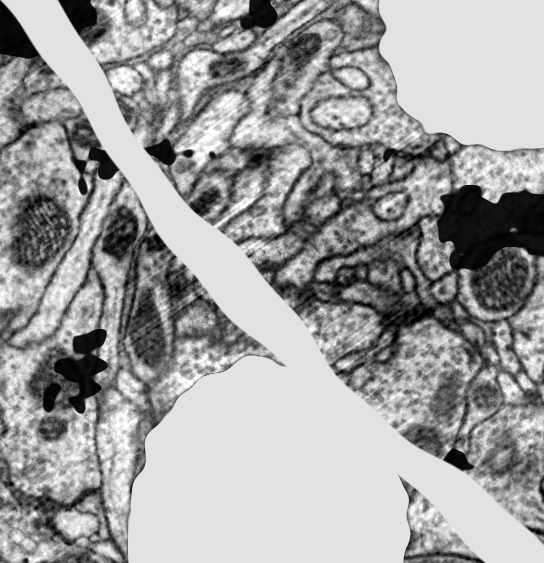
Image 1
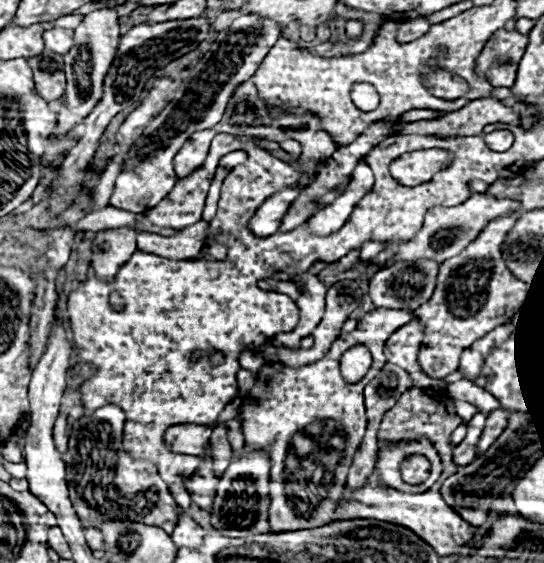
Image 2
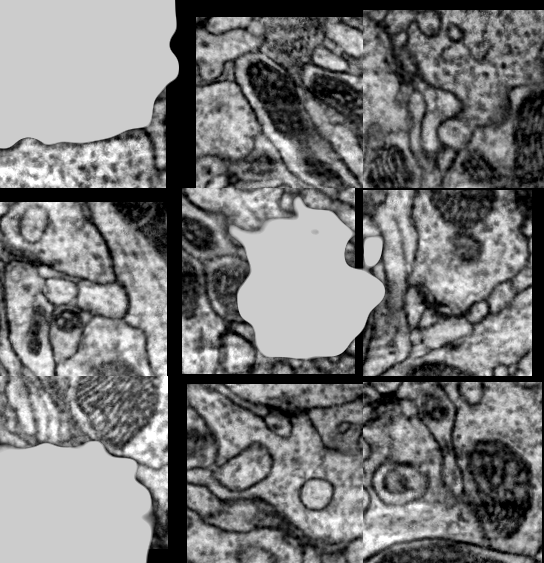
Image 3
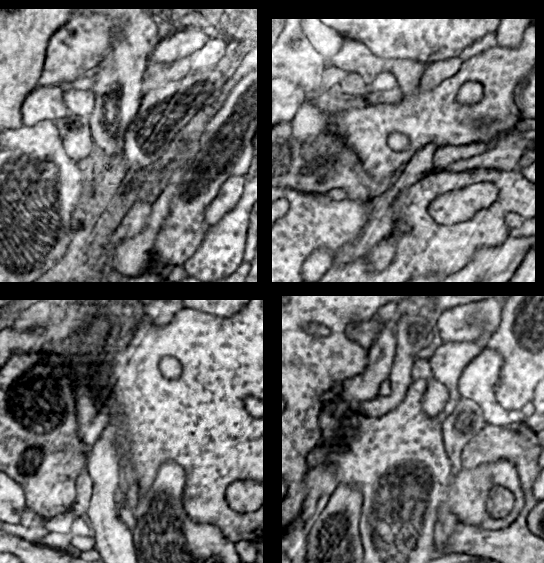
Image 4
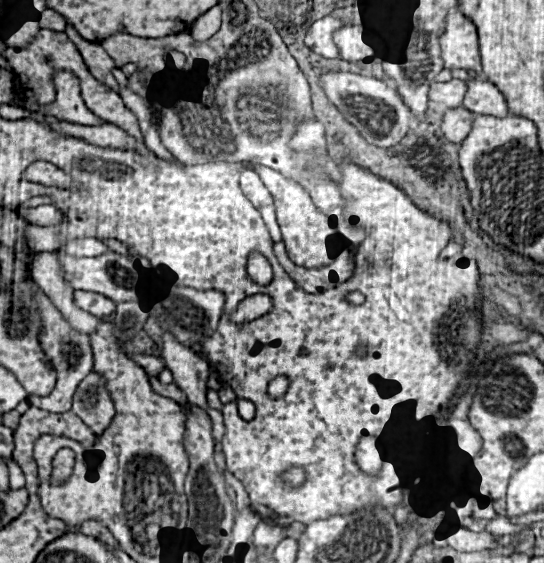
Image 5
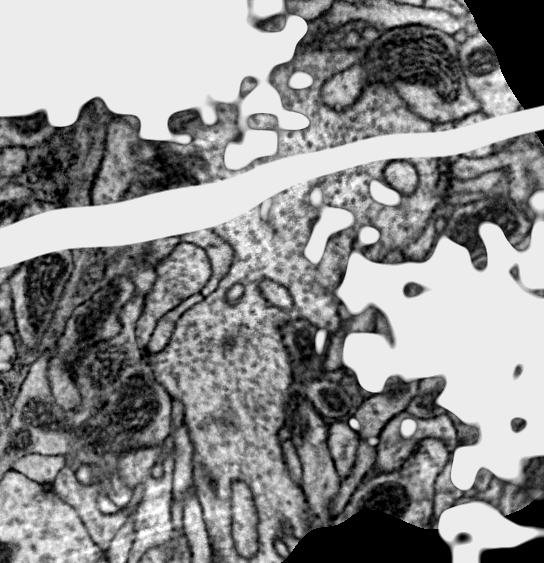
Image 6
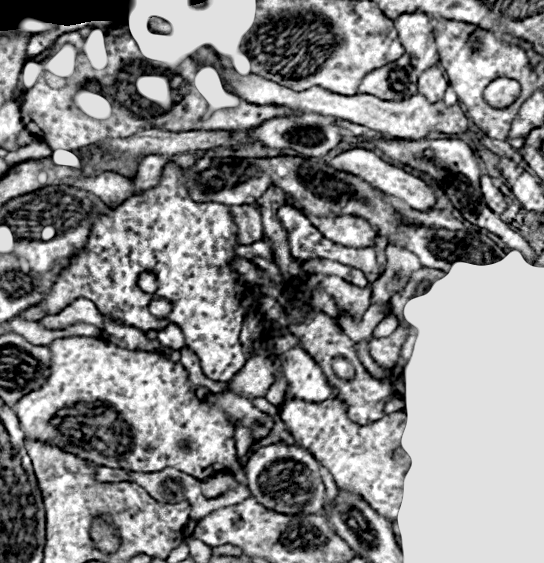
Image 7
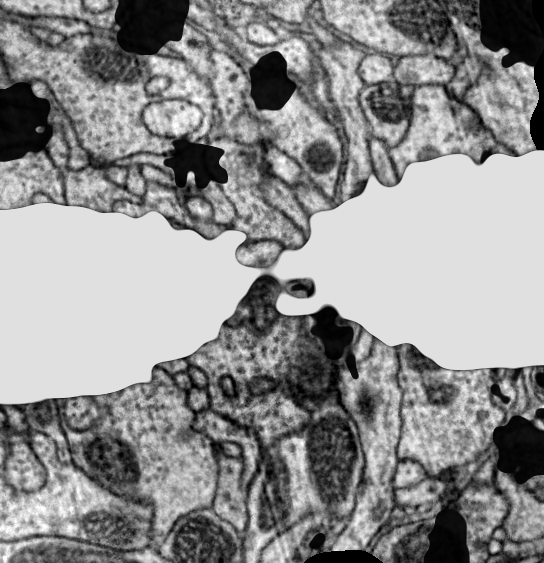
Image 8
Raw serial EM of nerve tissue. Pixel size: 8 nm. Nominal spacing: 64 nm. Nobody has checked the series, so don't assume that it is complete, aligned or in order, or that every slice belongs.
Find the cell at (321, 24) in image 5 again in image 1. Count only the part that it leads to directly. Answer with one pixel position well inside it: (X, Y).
(238, 41)

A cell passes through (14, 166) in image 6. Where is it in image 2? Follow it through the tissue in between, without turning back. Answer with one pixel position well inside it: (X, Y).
(50, 78)

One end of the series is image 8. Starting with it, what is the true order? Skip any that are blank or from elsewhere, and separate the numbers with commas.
8, 1, 7, 3, 2, 4, 6, 5

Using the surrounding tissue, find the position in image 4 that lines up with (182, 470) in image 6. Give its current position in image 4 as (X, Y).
(401, 166)

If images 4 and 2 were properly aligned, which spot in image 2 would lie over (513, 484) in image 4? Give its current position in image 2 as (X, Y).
(430, 451)

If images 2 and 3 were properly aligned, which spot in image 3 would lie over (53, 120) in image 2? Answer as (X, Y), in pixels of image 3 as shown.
(59, 372)

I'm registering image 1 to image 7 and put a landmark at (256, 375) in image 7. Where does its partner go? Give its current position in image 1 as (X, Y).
(384, 294)

